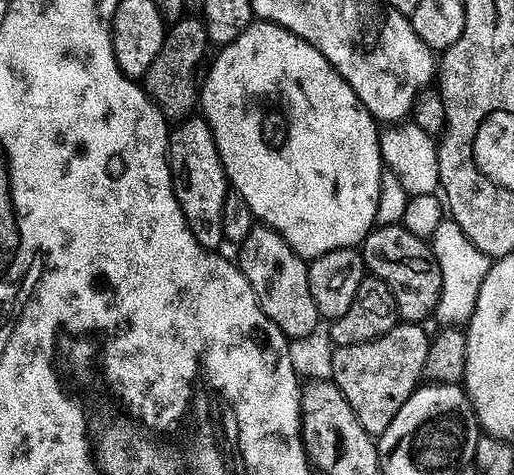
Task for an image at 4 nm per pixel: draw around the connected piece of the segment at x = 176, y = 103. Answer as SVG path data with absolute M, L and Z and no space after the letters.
M184 18L176 20L166 29L163 45L153 58L149 70L141 78L142 87L151 101L154 102L163 115L171 122L182 122L192 115L197 108L197 76L195 67L203 60L203 55L209 49L207 26L199 18Z

